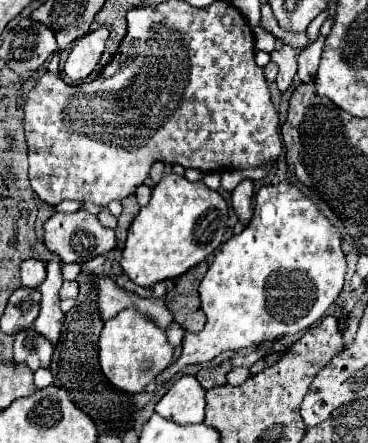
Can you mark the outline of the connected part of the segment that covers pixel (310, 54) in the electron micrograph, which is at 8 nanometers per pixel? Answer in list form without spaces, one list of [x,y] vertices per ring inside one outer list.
[[[318,34],[316,42],[310,44],[310,48],[304,48],[298,52],[298,78],[302,82],[312,82],[312,76],[316,74],[316,68],[320,64],[320,52],[324,46],[326,36]]]

